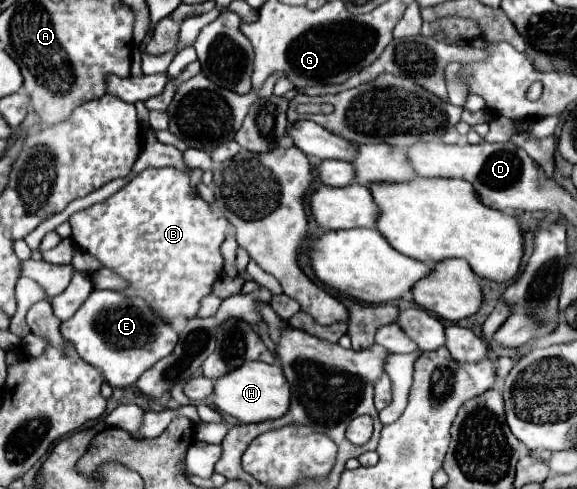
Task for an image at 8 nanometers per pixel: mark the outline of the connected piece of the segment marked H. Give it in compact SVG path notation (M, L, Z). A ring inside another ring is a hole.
M246 361L240 369L220 377L214 385L214 403L218 411L232 415L240 423L258 423L268 419L278 419L288 411L290 405L290 385L282 373L280 365L268 365L262 361Z

